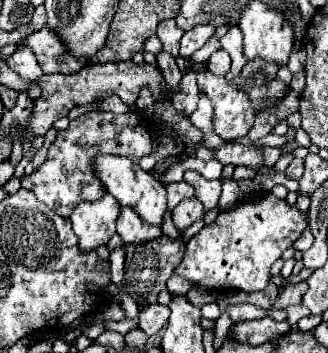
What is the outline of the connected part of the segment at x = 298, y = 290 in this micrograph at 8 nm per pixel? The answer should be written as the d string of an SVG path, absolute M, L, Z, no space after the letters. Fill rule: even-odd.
M297 282L297 284L291 284L291 286L283 288L283 292L279 294L277 302L273 304L273 310L285 310L291 304L299 304L301 296L305 292L307 292L307 282Z

